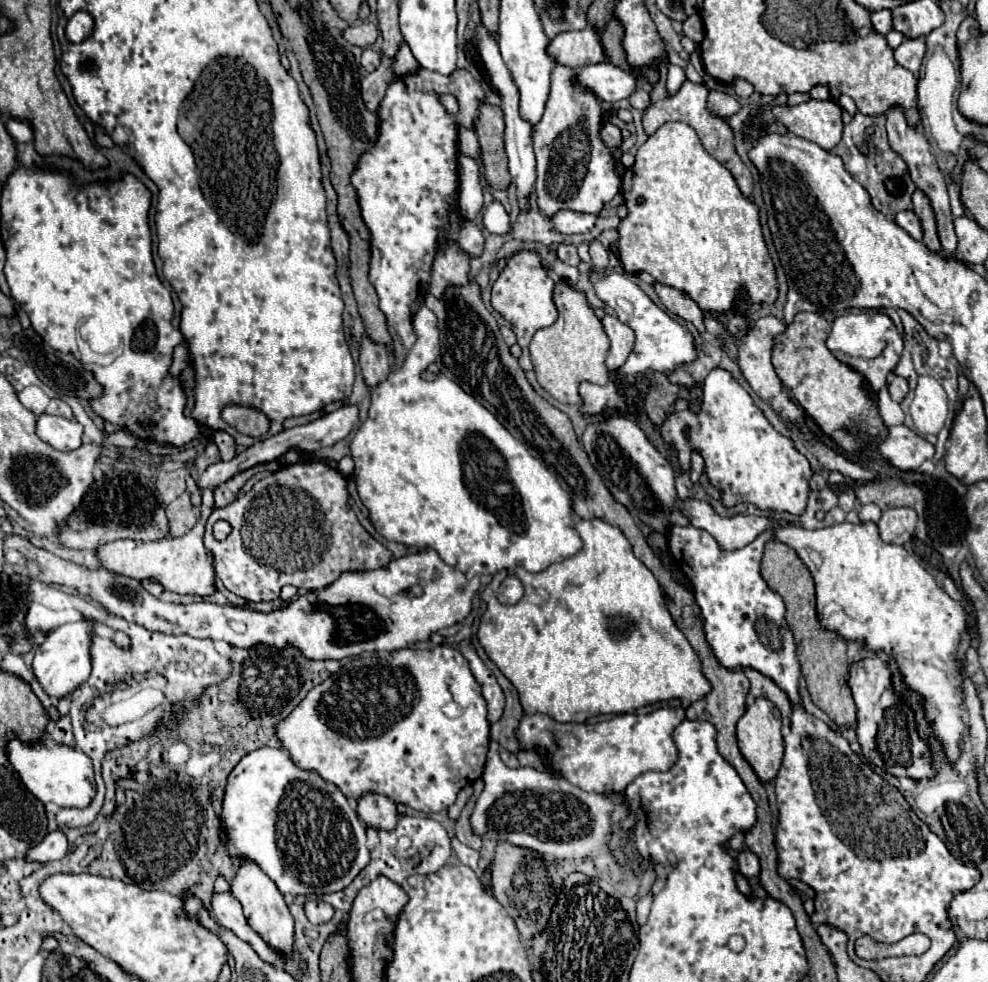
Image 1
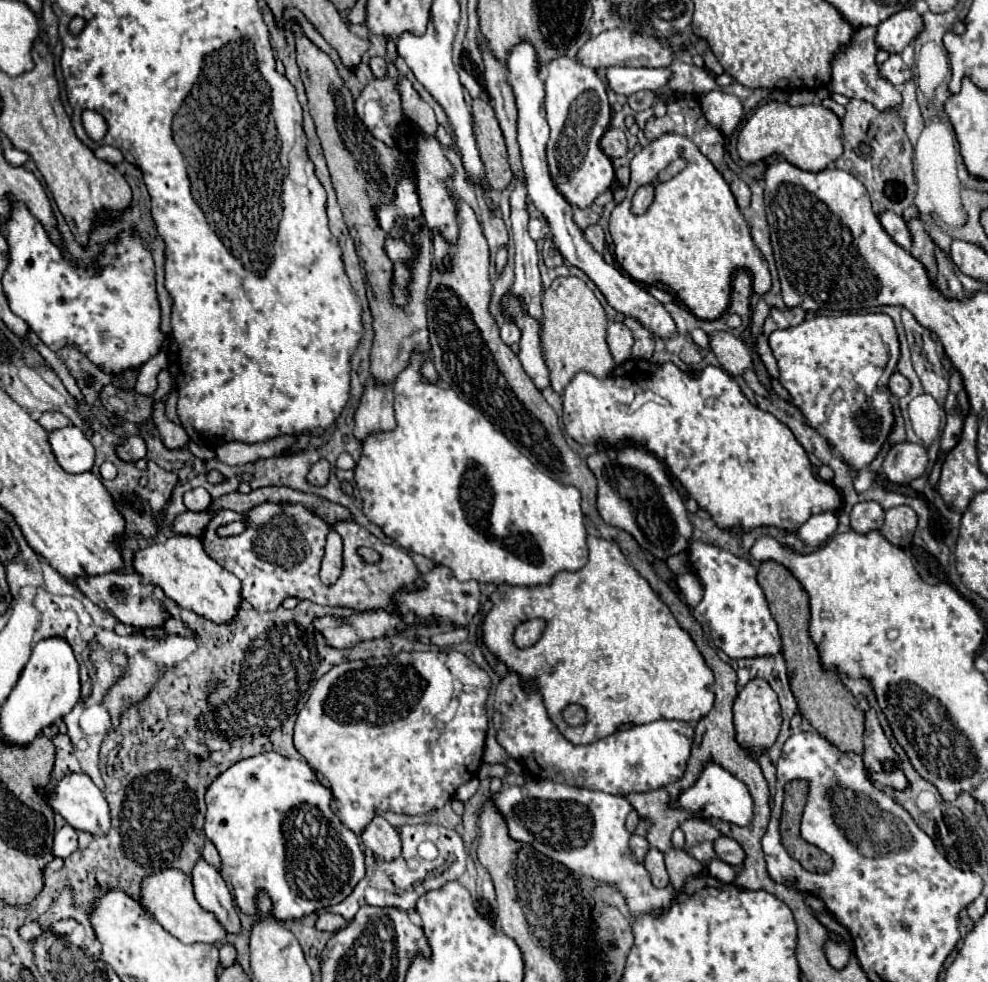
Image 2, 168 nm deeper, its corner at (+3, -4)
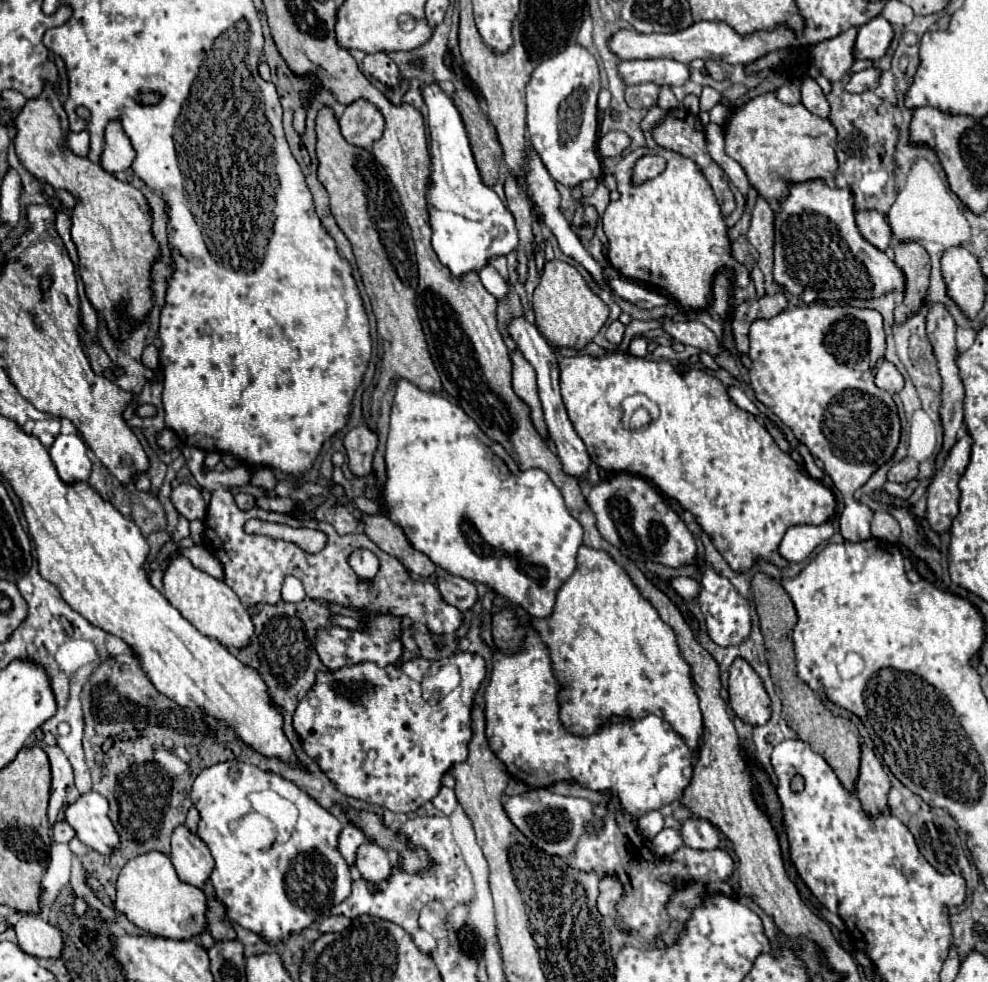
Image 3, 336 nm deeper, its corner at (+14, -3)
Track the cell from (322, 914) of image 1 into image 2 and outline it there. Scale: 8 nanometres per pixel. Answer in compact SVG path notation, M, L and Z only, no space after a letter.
M318 912L318 918L316 918L316 928L318 930L328 930L328 932L338 932L340 928L346 926L346 920L338 914L332 914L332 912Z

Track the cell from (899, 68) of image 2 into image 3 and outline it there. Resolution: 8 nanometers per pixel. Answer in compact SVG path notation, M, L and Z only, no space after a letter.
M869 67L869 69L863 69L859 73L853 73L849 83L845 85L845 91L847 93L863 93L867 89L875 89L877 83L879 83L879 69Z

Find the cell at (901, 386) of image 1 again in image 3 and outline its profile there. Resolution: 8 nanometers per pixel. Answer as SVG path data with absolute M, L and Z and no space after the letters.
M883 361L883 365L879 367L879 371L875 375L875 385L889 393L899 393L903 389L903 375L899 373L899 369L893 363Z

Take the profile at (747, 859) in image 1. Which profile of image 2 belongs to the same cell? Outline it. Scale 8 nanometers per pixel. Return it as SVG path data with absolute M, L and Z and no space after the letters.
M720 836L716 842L714 842L714 850L718 854L718 858L734 868L742 868L744 866L744 850L740 848L740 844L732 838L726 838L726 836Z

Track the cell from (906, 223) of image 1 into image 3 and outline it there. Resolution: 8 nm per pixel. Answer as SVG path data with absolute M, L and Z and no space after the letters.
M857 211L855 221L859 227L859 233L865 241L869 241L879 251L885 251L891 245L891 229L885 221L885 215L879 211Z

